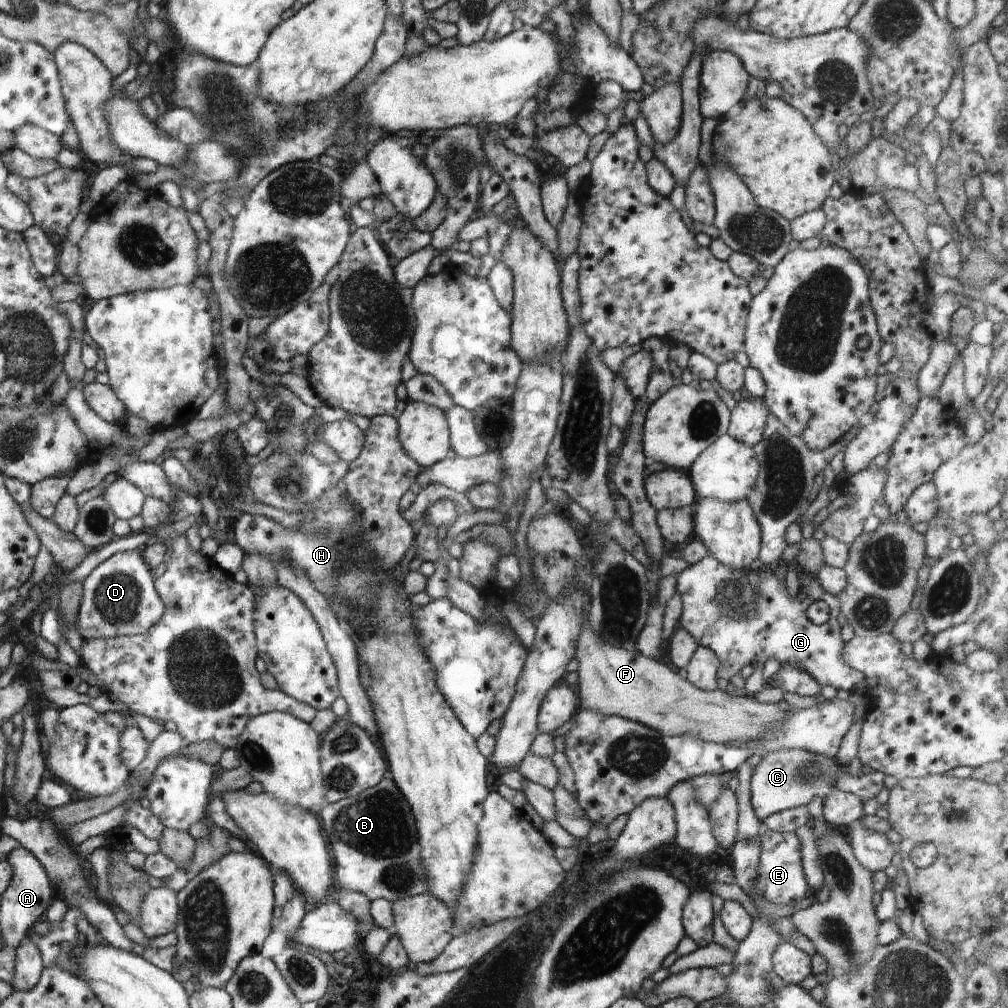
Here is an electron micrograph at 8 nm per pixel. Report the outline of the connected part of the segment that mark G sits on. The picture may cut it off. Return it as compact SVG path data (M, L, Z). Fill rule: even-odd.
M710 554L704 556L696 564L691 564L676 576L676 592L680 594L682 602L682 614L680 626L692 635L699 646L708 647L721 660L716 674L718 678L730 680L744 668L751 665L755 668L763 668L770 658L775 658L780 666L790 663L806 670L808 676L812 676L821 687L834 686L834 688L848 690L856 688L865 679L862 672L850 668L842 660L843 641L840 637L841 627L838 625L838 613L841 612L841 602L838 595L826 592L815 574L807 572L799 574L801 586L807 591L804 600L796 600L786 590L786 584L776 577L766 567L754 566L751 569L732 570L724 564L720 564ZM824 601L830 608L829 620L821 625L813 624L806 615L806 610L812 602Z

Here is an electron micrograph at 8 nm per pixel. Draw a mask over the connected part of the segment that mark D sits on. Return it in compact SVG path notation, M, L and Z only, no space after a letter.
M138 549L116 553L96 566L83 581L82 600L76 616L76 630L83 642L146 633L165 612L154 580L153 570L144 564Z

